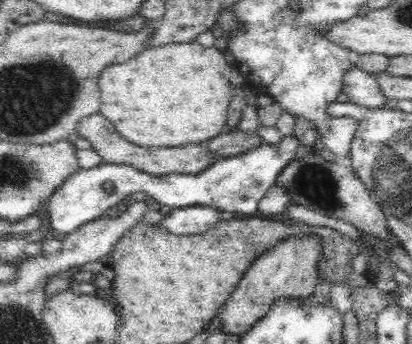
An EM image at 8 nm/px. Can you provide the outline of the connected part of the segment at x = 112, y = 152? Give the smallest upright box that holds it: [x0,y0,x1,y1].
[76,113,221,176]

